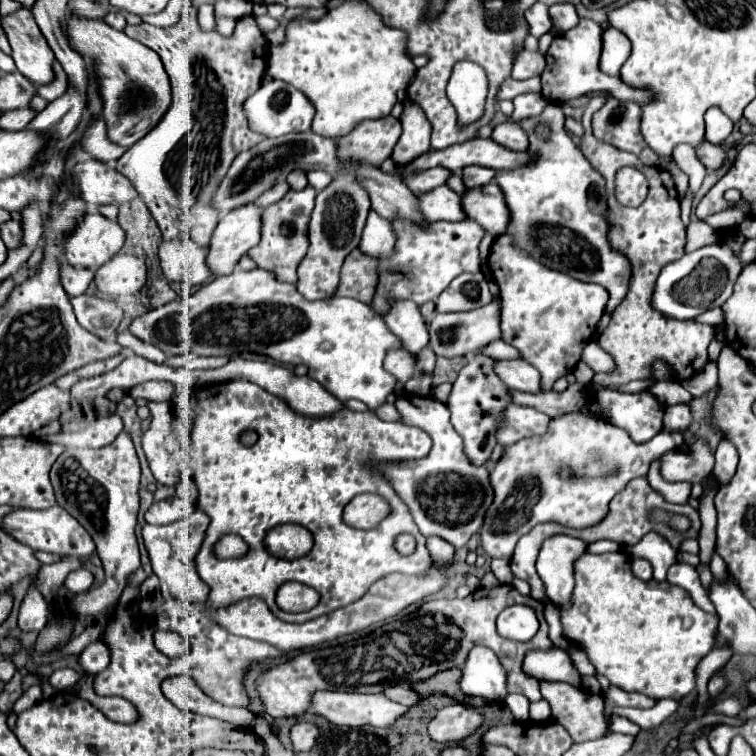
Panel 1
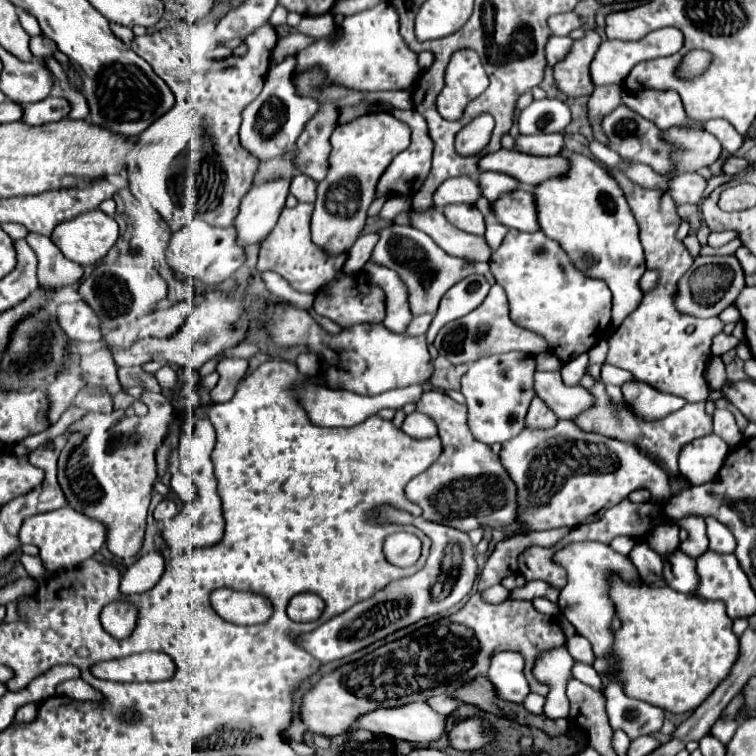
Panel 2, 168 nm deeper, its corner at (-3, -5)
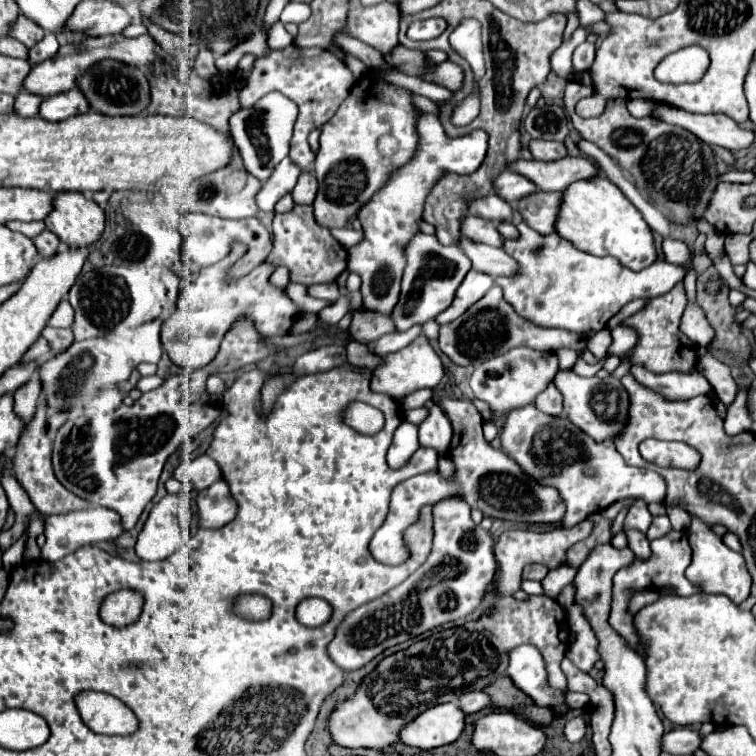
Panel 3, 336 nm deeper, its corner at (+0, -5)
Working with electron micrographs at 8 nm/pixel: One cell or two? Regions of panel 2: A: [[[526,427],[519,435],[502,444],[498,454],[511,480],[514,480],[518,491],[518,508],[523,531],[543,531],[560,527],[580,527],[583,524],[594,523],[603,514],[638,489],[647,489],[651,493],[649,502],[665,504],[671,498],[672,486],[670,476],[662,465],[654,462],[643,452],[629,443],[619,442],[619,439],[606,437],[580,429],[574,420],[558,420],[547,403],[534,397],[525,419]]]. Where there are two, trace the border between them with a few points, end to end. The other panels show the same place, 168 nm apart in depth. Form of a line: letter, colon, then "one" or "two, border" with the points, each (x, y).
A: two, border (557, 419), (549, 427), (531, 428), (526, 426)

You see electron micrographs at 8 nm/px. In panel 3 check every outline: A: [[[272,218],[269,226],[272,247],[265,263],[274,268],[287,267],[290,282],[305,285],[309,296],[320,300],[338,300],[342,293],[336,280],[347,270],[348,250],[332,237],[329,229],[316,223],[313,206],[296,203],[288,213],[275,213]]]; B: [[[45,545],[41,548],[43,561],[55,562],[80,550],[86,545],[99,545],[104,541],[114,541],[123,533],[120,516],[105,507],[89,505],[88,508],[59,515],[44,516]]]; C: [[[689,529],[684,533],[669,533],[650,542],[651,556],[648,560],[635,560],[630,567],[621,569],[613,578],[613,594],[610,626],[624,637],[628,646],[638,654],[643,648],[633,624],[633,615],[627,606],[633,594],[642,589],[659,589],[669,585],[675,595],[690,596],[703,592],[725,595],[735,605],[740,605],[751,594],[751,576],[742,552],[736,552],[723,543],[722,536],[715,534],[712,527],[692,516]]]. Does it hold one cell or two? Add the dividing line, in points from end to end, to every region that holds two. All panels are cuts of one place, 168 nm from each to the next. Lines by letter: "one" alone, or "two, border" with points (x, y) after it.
A: two, border (335, 282), (331, 280), (329, 282), (312, 283), (307, 288)
B: one
C: two, border (686, 532), (691, 551), (691, 560), (684, 571), (684, 575), (699, 591)

